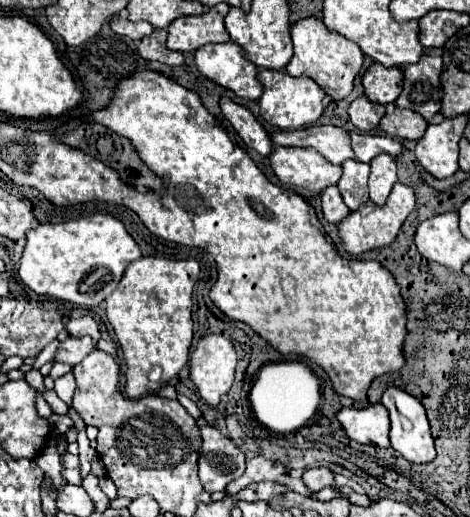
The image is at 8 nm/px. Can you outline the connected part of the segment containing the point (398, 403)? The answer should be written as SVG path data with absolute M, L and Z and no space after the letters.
M390 387L382 395L382 405L390 413L390 441L392 447L408 461L412 463L430 463L436 457L434 451L434 439L430 435L430 423L426 419L426 411L418 399L414 399L410 393Z

